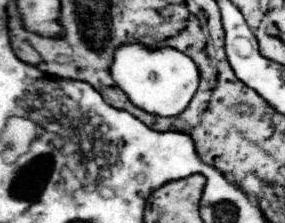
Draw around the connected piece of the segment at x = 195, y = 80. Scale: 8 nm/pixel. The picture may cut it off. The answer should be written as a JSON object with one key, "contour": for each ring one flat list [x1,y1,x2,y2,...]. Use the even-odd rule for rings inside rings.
{"contour":[[140,43,120,45,120,49,116,49,110,73,112,79,116,79,116,85,128,95,128,99,136,107,162,117,182,113,200,85,200,73,196,69,196,63,186,53,180,53,174,47,148,49]]}

